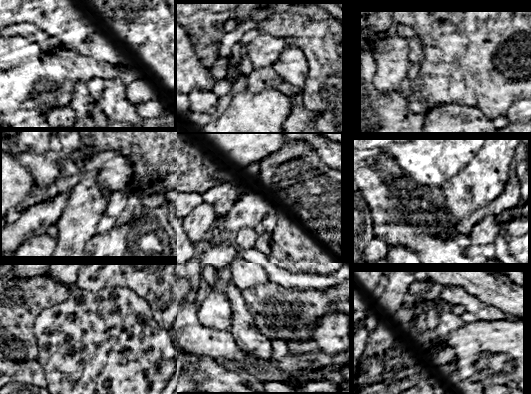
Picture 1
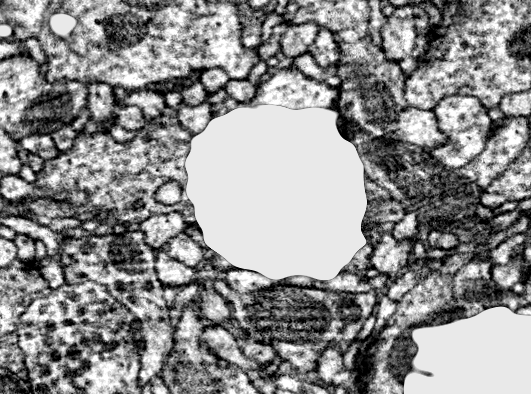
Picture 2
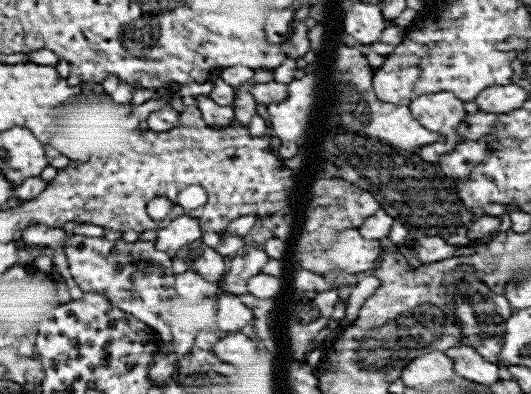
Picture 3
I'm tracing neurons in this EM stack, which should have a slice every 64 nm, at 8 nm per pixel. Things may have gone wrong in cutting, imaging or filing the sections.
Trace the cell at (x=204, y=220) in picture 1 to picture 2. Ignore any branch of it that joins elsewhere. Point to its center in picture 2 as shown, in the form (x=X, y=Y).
(x=182, y=247)

